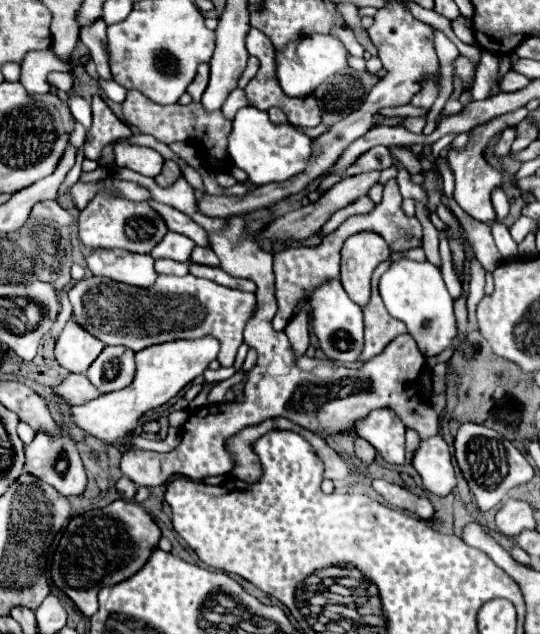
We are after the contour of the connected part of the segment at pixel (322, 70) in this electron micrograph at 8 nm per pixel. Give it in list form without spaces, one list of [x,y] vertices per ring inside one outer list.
[[[308,35],[302,37],[298,41],[288,43],[284,49],[276,49],[274,51],[274,59],[276,59],[276,77],[278,83],[282,87],[282,91],[290,97],[304,97],[308,93],[312,93],[322,81],[326,81],[328,77],[342,73],[348,63],[348,51],[344,49],[344,45],[330,37],[330,35]]]

